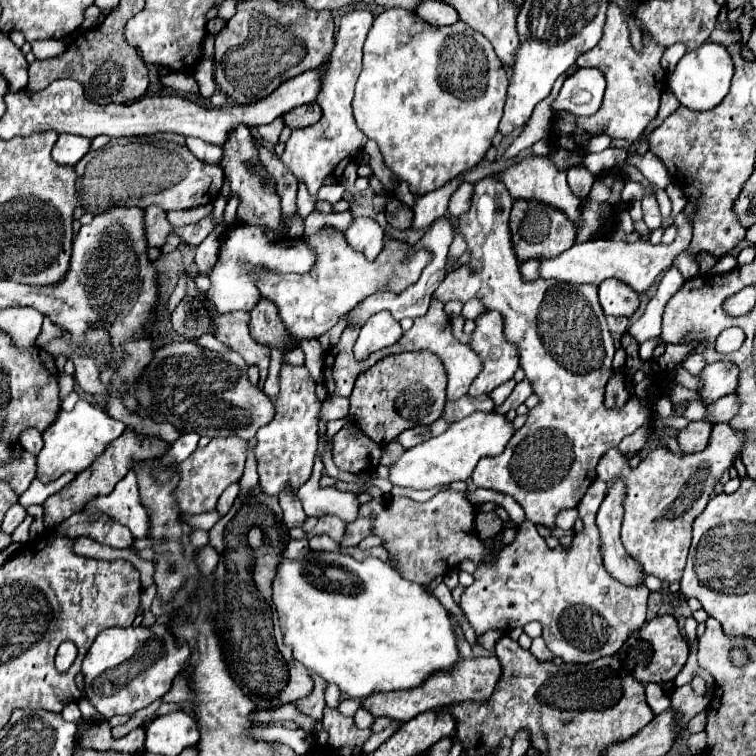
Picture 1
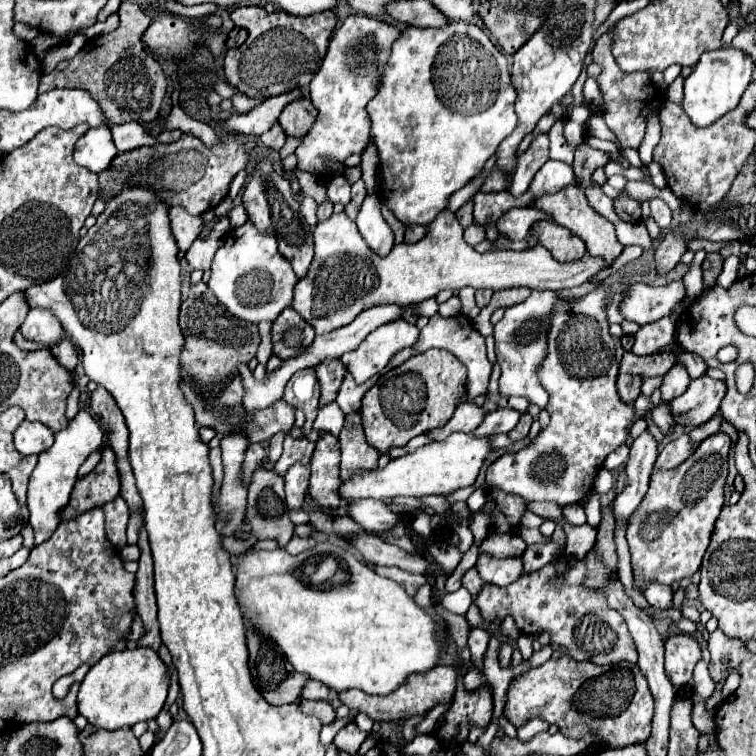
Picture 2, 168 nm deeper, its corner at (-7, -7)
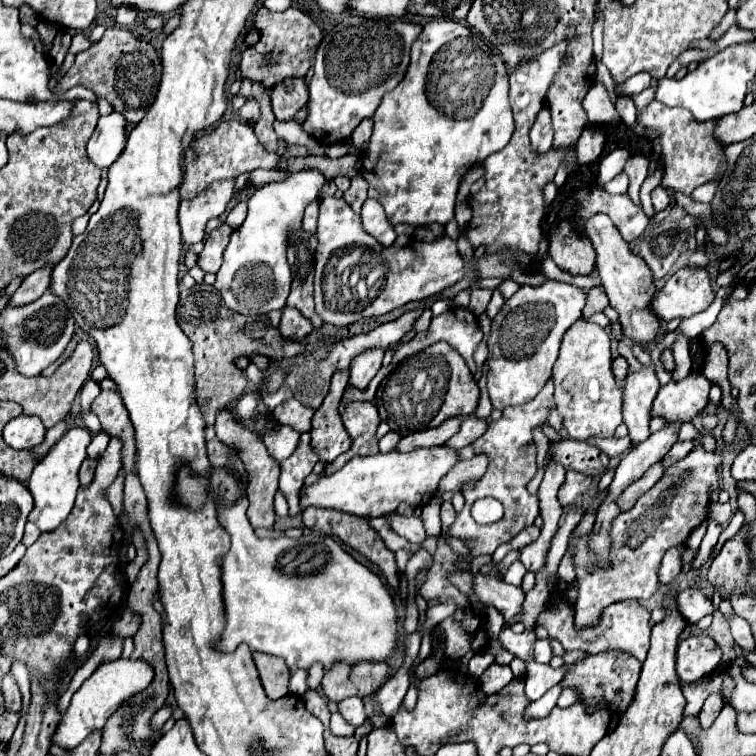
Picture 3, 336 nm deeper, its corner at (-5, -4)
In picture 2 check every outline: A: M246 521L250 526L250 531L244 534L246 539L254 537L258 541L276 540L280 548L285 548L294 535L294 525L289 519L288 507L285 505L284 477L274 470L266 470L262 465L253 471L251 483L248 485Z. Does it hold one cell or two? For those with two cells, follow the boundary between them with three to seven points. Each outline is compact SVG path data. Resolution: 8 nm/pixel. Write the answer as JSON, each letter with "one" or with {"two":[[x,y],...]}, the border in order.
{"A":"one"}

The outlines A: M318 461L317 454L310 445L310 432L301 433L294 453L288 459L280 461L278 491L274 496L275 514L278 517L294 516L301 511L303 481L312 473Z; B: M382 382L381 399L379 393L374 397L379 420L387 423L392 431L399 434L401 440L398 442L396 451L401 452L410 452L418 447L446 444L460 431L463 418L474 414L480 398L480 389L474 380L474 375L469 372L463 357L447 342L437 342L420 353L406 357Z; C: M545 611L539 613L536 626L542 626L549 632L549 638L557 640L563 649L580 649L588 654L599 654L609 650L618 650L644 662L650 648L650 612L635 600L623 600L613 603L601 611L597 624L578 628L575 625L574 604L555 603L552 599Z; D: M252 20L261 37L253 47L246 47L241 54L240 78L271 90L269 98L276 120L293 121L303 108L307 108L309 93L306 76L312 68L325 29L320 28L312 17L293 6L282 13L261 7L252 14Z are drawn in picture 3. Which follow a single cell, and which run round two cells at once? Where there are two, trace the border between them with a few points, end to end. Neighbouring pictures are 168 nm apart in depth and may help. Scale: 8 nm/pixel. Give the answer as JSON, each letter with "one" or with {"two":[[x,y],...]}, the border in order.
{"A":{"two":[[278,489],[287,503],[289,515]]},"B":{"two":[[462,418],[459,415],[450,416],[437,426],[409,432],[401,438]]},"C":"one","D":{"two":[[305,78],[292,76],[275,84],[270,89]]}}

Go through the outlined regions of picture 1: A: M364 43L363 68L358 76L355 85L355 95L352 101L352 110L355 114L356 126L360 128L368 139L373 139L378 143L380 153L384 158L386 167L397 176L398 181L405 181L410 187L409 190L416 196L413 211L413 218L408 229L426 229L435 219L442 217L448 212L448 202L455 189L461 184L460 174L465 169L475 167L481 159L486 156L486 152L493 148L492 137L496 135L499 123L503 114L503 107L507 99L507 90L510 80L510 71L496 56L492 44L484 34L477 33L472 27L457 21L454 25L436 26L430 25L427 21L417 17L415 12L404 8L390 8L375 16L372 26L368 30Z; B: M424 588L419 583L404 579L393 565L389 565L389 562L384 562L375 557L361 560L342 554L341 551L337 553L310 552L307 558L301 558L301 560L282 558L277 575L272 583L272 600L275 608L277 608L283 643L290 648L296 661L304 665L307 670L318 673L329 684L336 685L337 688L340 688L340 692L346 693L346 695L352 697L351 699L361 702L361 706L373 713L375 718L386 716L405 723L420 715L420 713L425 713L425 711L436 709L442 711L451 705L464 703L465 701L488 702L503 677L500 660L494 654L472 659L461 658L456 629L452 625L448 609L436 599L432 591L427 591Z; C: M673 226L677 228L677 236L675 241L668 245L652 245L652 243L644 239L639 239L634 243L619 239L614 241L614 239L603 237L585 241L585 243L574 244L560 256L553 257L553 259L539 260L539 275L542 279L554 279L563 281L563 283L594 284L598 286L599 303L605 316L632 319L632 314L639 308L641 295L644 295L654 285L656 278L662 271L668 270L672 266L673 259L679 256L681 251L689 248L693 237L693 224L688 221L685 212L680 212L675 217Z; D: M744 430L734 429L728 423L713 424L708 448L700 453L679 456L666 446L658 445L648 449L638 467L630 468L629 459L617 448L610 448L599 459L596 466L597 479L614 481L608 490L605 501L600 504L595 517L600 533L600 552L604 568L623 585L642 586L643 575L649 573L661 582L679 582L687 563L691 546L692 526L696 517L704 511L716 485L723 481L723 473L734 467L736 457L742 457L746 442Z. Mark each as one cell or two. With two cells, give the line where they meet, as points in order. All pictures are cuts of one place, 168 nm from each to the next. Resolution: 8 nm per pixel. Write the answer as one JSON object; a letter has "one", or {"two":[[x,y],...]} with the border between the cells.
{"A":{"two":[[459,177],[451,178],[442,186],[416,197]]},"B":{"two":[[461,658],[449,672],[436,671],[415,688],[373,693],[361,702]]},"C":{"two":[[596,285],[606,278],[617,278],[640,296]]},"D":{"two":[[614,481],[618,479],[624,485],[620,540],[624,550],[641,568],[643,574]]}}

